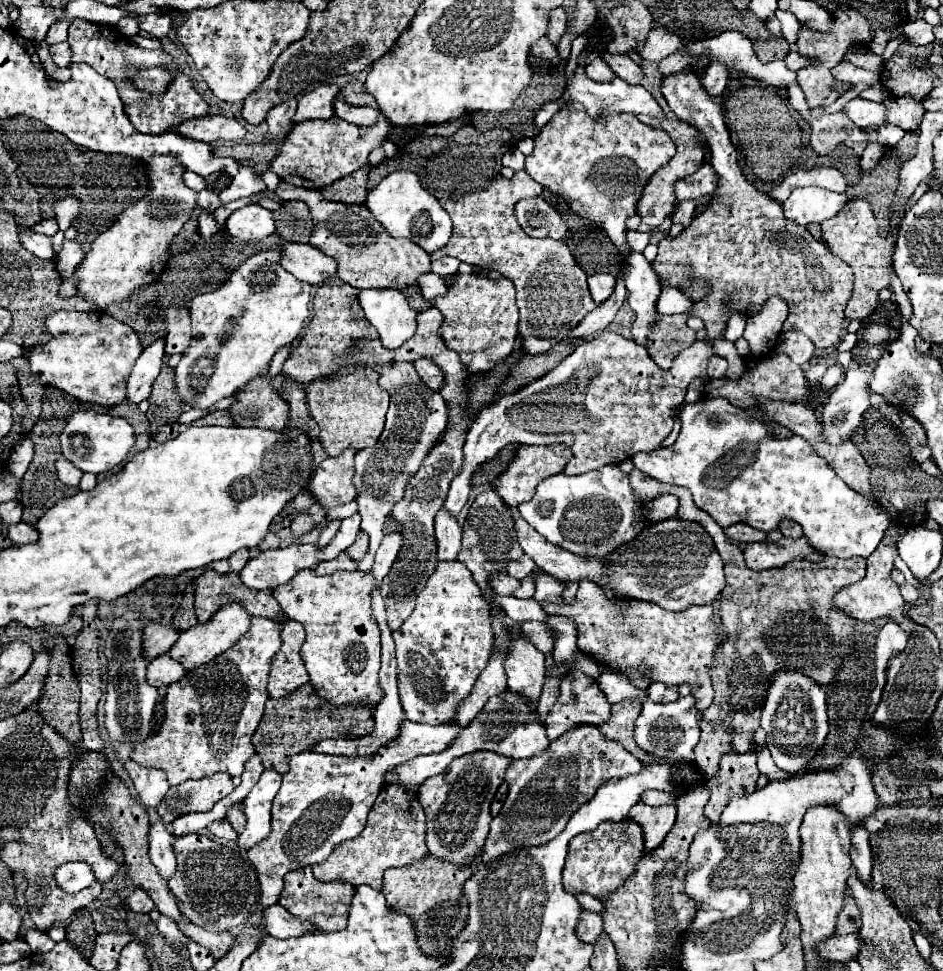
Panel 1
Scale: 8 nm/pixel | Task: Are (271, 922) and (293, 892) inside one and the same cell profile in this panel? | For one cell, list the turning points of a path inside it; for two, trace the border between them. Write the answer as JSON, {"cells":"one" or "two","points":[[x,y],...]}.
{"cells":"two","points":[[278,903],[296,919],[315,927],[316,931]]}

